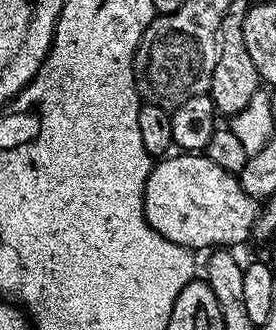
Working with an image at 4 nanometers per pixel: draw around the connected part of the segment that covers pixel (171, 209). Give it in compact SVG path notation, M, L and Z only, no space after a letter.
M204 153L170 154L152 164L145 182L145 220L181 247L236 248L236 243L252 236L258 210L258 200L245 192L240 178L219 169Z

